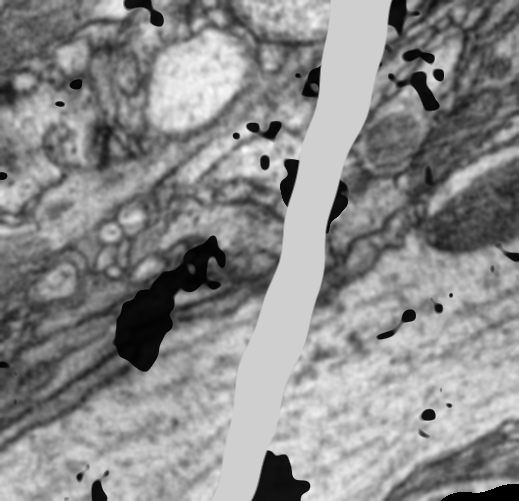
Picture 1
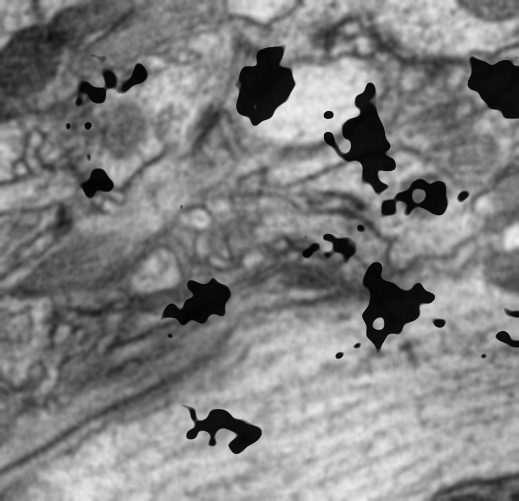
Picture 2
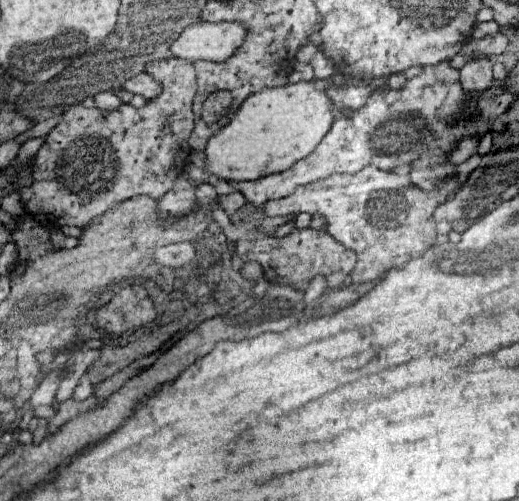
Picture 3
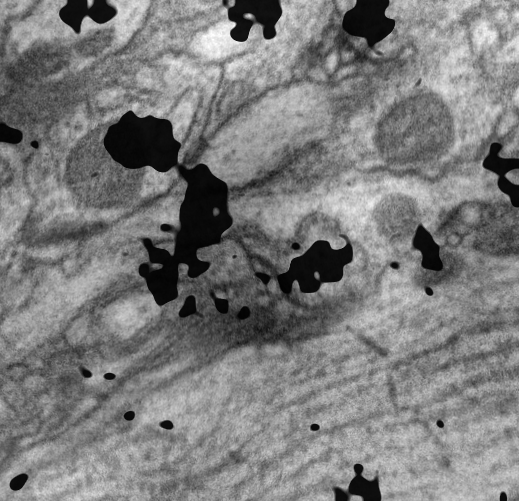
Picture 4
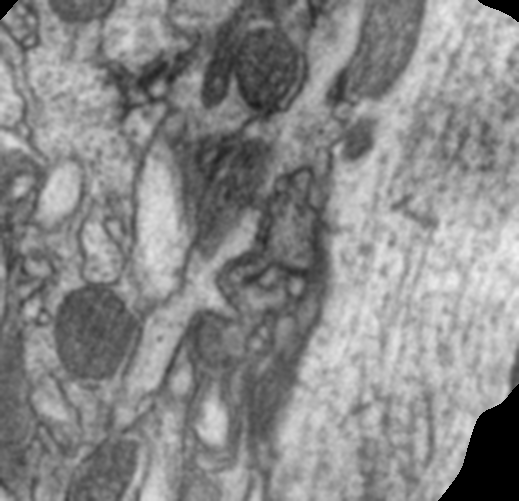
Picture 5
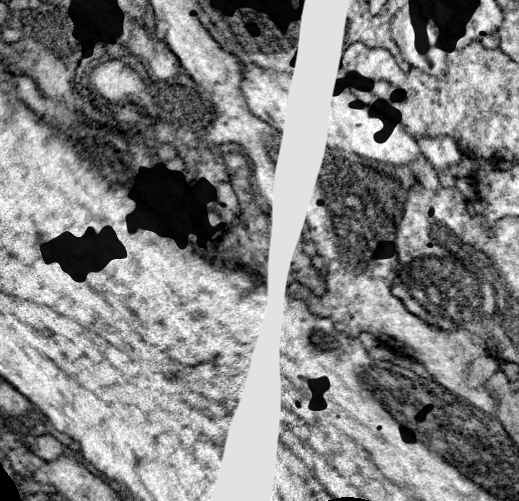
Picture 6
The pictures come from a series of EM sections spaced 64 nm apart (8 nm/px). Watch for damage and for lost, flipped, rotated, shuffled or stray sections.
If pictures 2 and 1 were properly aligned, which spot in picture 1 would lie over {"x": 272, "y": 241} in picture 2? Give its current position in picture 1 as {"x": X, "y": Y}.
{"x": 170, "y": 247}

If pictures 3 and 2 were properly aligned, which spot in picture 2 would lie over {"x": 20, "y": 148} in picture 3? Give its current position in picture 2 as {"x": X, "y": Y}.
{"x": 65, "y": 113}

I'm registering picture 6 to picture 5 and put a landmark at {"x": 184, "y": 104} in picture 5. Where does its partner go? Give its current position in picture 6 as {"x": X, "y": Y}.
{"x": 439, "y": 201}

